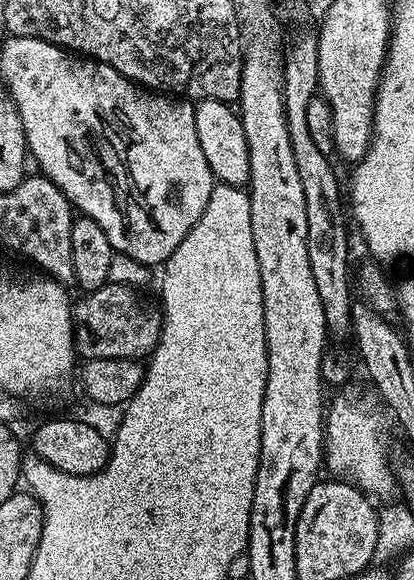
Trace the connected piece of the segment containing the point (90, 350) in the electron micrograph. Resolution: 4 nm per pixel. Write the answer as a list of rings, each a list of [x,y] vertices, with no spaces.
[[[108,283],[102,285],[99,289],[94,289],[92,293],[83,293],[80,296],[80,301],[76,300],[73,305],[73,316],[75,319],[75,348],[78,356],[83,359],[147,359],[150,358],[151,352],[157,347],[159,336],[163,330],[163,319],[158,308],[155,309],[151,305],[146,305],[145,302],[139,298],[140,290],[129,285],[117,285]]]

